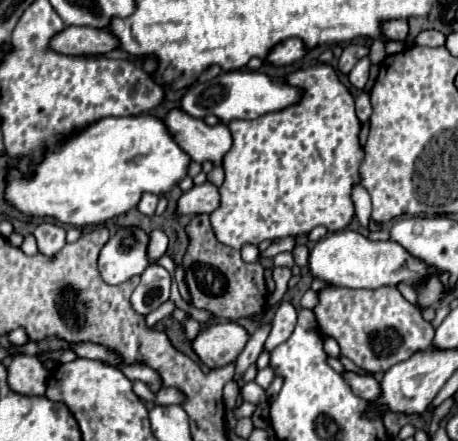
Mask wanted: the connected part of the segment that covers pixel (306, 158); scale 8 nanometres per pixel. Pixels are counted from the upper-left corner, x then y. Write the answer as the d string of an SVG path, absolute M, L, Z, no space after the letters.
M318 64L308 70L298 70L286 76L290 84L306 88L302 104L260 116L258 120L234 120L228 124L234 146L226 154L224 172L226 180L220 186L222 204L210 214L214 232L222 244L242 248L242 244L260 244L264 240L302 236L316 226L326 226L328 232L338 232L354 218L354 204L350 198L352 186L358 184L358 168L364 150L358 144L360 120L354 112L354 98L338 80L338 74L328 64Z

